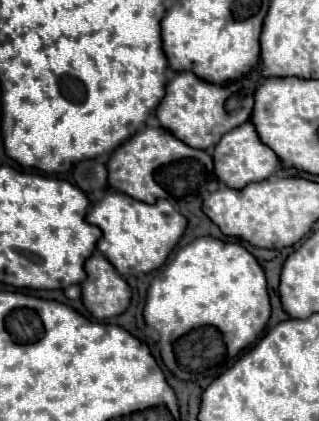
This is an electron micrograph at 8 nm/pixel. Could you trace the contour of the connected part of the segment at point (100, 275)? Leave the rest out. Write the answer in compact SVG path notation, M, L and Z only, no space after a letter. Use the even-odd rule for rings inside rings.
M94 251L86 261L86 273L88 277L82 283L82 299L96 319L116 317L128 309L132 289L100 251Z

